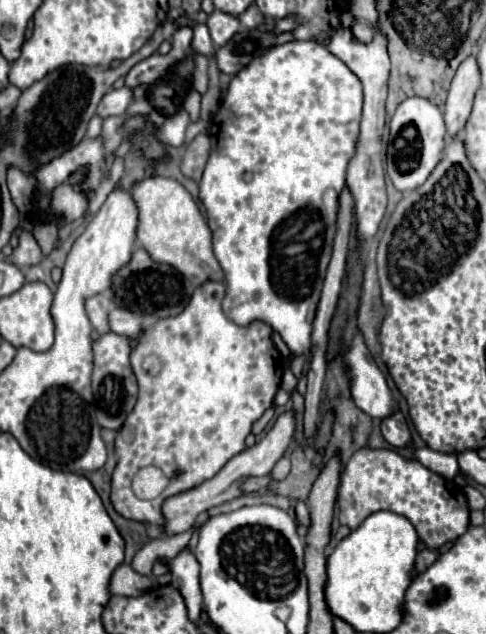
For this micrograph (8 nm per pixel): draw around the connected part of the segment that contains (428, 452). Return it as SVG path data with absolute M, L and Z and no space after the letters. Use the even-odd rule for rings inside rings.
M421 448L421 450L415 450L415 456L425 468L433 470L435 474L439 474L447 480L453 480L459 472L459 464L457 464L455 454L441 454L431 448Z

